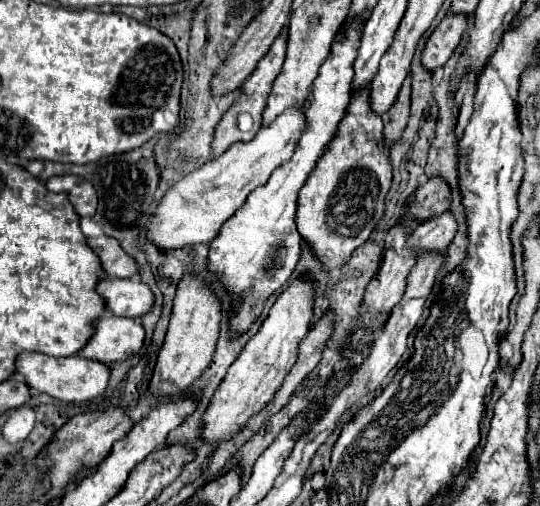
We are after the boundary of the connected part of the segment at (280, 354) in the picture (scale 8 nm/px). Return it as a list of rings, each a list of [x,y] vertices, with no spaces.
[[[297,278],[291,286],[277,298],[271,308],[269,318],[263,322],[261,330],[245,344],[239,358],[231,364],[227,376],[213,394],[207,412],[203,414],[203,438],[217,446],[223,440],[235,436],[241,426],[263,406],[273,400],[275,390],[285,380],[287,372],[297,360],[299,342],[309,332],[309,322],[313,318],[313,284],[309,280]]]

